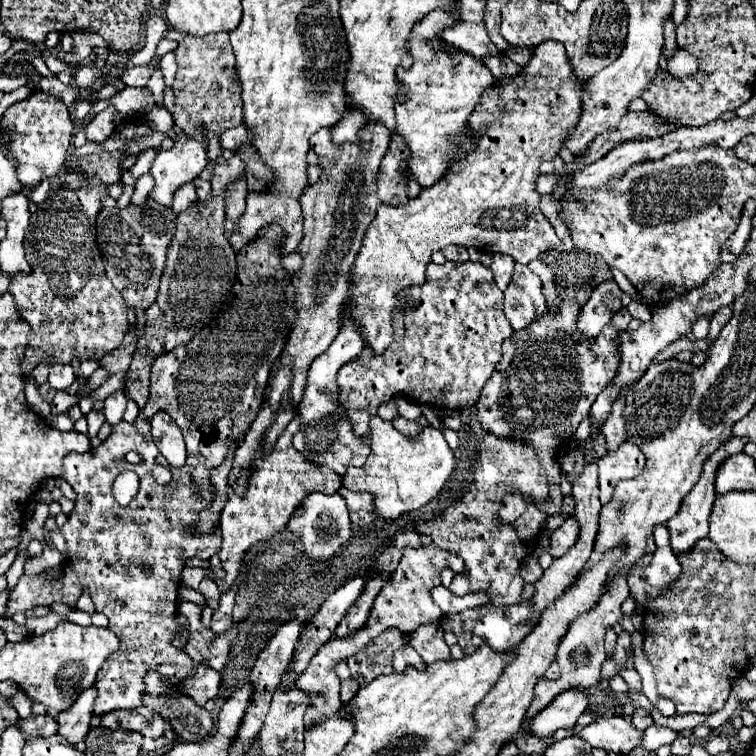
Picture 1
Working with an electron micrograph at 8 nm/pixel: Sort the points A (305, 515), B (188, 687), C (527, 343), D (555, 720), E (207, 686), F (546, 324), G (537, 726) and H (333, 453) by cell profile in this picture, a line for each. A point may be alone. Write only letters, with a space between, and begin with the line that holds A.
A
B E
C F
D G
H

